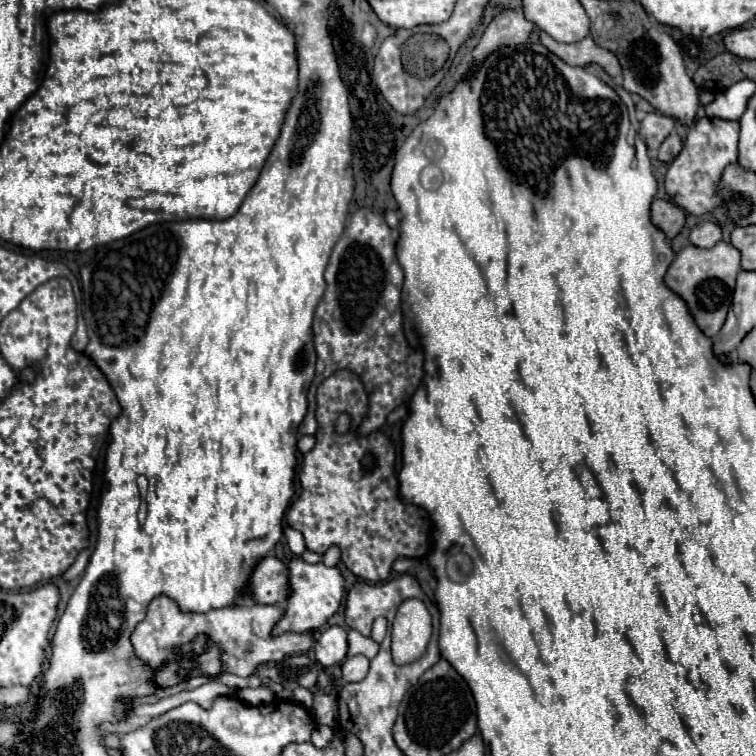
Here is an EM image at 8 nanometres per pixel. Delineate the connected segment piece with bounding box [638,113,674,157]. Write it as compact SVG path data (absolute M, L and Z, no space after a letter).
M648 113L644 117L644 121L640 123L638 135L644 139L644 143L648 147L648 153L654 157L654 153L658 151L658 147L670 135L672 129L674 129L674 119L670 119L666 115L660 115L660 113Z

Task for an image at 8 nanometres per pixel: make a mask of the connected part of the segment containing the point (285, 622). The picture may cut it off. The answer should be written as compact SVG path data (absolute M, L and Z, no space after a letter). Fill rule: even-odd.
M302 559L290 561L288 569L294 593L286 601L288 615L284 615L280 627L276 627L276 635L280 635L280 631L308 631L322 627L338 611L344 599L344 575L340 573L338 567L326 567L324 563L312 565Z

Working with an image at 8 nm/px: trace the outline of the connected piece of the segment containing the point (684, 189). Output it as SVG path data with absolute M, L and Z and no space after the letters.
M702 117L698 123L688 131L684 149L668 167L664 187L666 193L674 199L678 207L692 215L704 215L714 207L722 205L720 197L716 195L716 185L724 167L738 159L738 121L724 121L718 117Z

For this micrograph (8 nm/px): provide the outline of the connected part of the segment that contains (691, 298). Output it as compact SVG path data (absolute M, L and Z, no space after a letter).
M716 243L712 249L700 249L686 245L670 265L670 277L666 273L664 283L688 305L690 315L706 337L714 337L726 319L728 307L732 305L732 291L736 285L736 275L740 271L740 251L730 243Z

